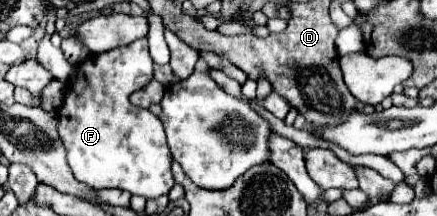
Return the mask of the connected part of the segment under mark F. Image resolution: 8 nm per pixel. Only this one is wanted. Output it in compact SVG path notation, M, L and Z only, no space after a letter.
M146 39L88 57L78 65L74 81L66 87L64 103L58 111L58 135L62 137L68 163L78 181L94 189L124 189L146 199L168 195L174 177L170 173L172 155L166 147L162 121L148 109L134 107L128 99L152 79L152 59Z

